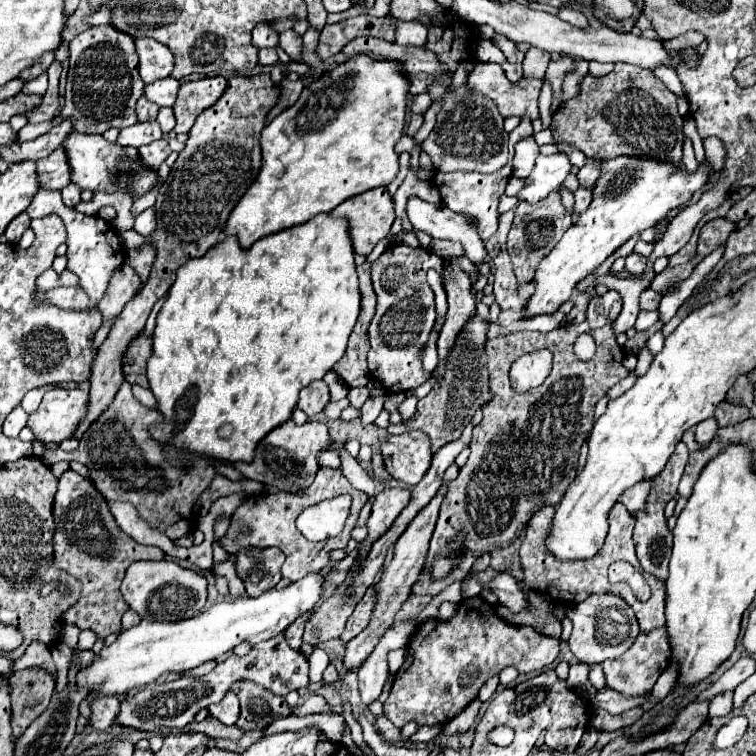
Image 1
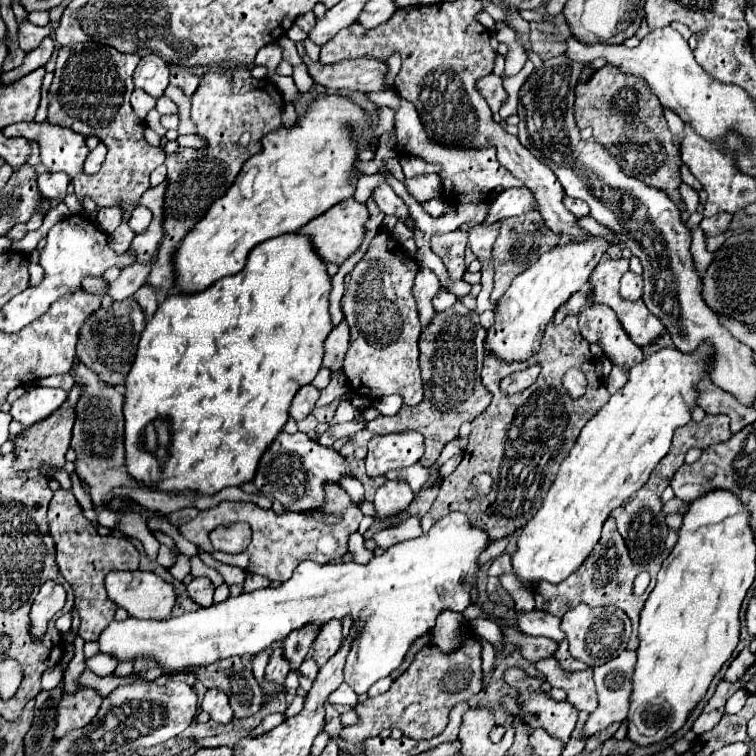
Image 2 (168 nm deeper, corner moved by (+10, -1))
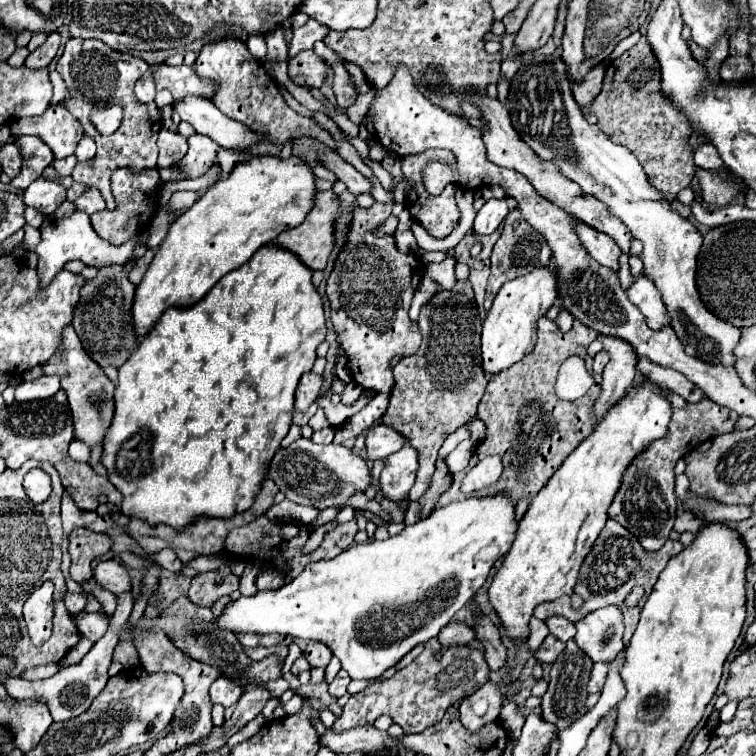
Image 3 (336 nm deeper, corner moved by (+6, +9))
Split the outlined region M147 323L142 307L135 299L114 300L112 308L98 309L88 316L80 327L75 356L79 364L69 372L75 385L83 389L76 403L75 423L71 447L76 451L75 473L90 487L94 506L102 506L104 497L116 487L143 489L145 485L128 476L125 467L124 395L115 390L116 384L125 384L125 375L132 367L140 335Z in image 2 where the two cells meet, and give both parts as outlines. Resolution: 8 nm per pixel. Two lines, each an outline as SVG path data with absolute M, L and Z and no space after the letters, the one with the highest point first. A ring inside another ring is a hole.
M135 299L114 300L112 308L98 309L84 321L80 327L75 356L109 386L123 385L125 375L134 362L140 335L146 323L147 317L143 315L142 307Z
M82 363L72 365L69 370L74 376L75 385L83 389L76 403L75 423L71 435L71 447L76 451L75 473L90 487L94 506L102 506L104 497L116 487L143 489L145 485L128 476L125 467L124 446L124 395L109 386L98 374Z

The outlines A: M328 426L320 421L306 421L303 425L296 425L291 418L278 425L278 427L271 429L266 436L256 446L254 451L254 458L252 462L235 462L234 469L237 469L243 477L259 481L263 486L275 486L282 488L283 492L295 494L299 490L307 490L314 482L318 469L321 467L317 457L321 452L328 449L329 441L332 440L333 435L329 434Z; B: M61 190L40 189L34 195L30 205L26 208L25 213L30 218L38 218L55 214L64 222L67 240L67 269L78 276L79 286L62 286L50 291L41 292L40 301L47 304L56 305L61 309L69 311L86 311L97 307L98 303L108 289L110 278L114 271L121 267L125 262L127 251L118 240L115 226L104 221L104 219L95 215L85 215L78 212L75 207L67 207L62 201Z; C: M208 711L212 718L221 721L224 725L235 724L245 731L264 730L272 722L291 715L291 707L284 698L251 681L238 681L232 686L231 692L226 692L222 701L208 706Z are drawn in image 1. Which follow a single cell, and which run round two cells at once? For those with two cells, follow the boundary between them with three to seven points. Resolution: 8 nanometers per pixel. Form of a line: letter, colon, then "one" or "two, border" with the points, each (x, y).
A: one
B: one
C: two, border (231, 692), (235, 694), (239, 707), (239, 714), (235, 724)

